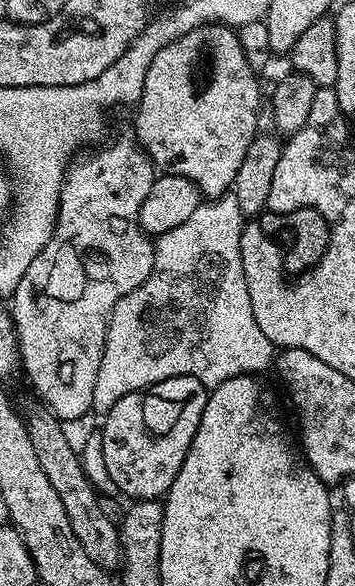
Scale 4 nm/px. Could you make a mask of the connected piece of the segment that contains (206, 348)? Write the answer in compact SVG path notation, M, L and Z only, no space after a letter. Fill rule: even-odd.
M232 191L224 197L206 200L175 231L156 238L153 246L153 270L135 291L123 295L109 316L103 363L95 379L92 412L104 415L127 395L151 387L163 379L194 377L212 387L229 377L261 375L275 361L275 346L259 331L255 311L251 311L251 295L247 295L247 279L243 275L241 233L247 221L239 211L239 199Z

